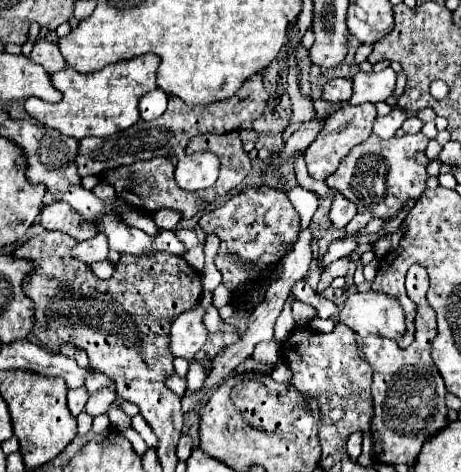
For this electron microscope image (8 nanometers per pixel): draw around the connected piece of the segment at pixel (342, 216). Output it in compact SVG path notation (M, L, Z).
M335 193L333 207L331 207L331 213L329 213L331 225L337 227L337 229L343 229L355 217L355 213L357 213L355 205L351 201L345 201L345 197L339 197L339 193Z

